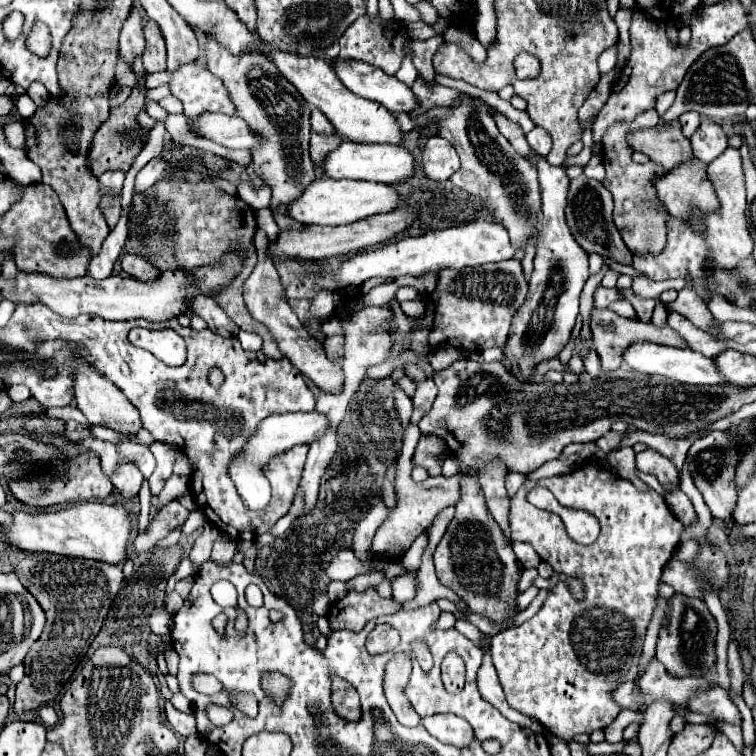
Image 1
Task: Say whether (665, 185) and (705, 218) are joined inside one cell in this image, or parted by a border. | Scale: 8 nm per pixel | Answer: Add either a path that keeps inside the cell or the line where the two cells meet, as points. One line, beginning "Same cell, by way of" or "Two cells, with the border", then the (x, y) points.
Two cells, with the border (690, 215), (691, 208), (694, 207), (706, 213), (719, 209), (719, 201), (715, 189), (712, 187), (710, 179), (708, 179), (707, 166)

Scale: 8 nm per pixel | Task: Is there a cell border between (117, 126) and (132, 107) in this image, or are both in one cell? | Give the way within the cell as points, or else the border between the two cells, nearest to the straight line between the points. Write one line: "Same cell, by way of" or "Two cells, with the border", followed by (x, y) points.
Same cell, by way of (126, 118)

